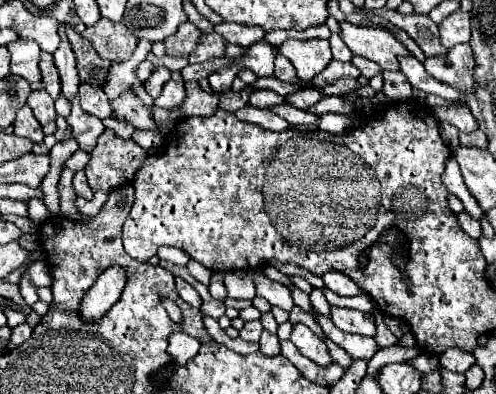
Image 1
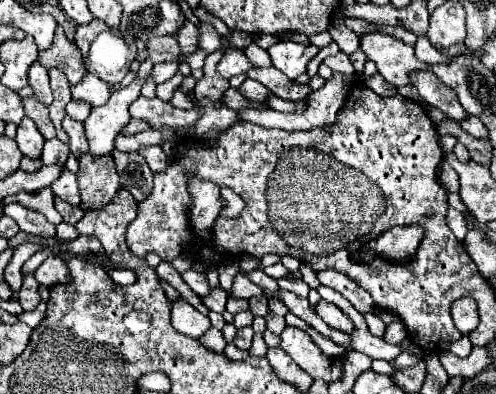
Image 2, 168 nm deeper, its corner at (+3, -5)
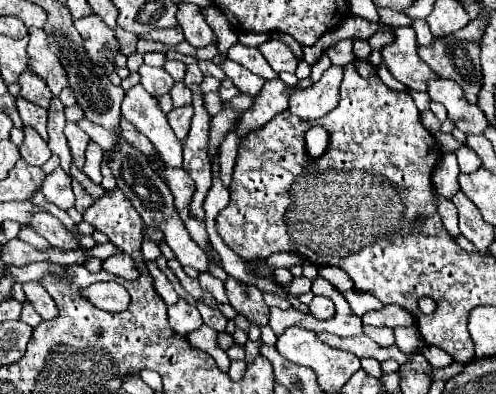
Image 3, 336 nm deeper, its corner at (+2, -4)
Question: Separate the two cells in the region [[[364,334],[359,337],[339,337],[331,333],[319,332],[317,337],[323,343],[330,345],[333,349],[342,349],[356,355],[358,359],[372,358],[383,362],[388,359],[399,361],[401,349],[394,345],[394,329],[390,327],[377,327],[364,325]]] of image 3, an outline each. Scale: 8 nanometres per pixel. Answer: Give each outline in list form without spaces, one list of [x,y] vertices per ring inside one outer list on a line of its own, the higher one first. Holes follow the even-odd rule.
[[[364,325],[362,330],[364,330],[367,337],[371,338],[374,343],[381,345],[381,347],[390,347],[395,343],[394,329],[390,329],[390,327]]]
[[[319,332],[316,333],[317,337],[323,343],[330,345],[333,349],[342,349],[356,355],[358,359],[372,358],[376,361],[383,362],[388,359],[399,361],[399,353],[401,349],[396,345],[390,345],[390,347],[381,347],[378,343],[374,343],[373,340],[367,335],[363,334],[359,337],[339,337],[331,333]]]

